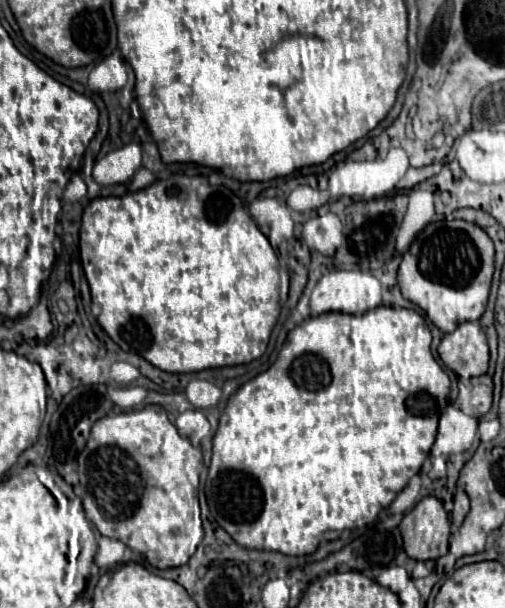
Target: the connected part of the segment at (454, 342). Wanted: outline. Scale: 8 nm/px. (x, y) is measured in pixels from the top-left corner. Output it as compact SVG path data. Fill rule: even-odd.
M475 321L473 323L463 323L453 333L447 333L441 339L441 345L439 345L437 351L439 351L441 361L451 371L455 371L459 377L477 377L477 375L485 375L487 373L487 365L489 365L487 337L485 337L485 331Z

